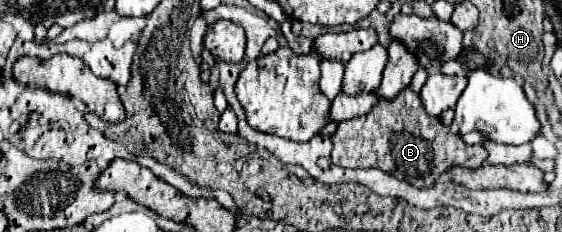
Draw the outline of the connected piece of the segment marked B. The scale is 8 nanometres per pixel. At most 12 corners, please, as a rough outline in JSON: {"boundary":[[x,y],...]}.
{"boundary":[[410,87],[342,121],[332,163],[430,187],[480,167]]}

